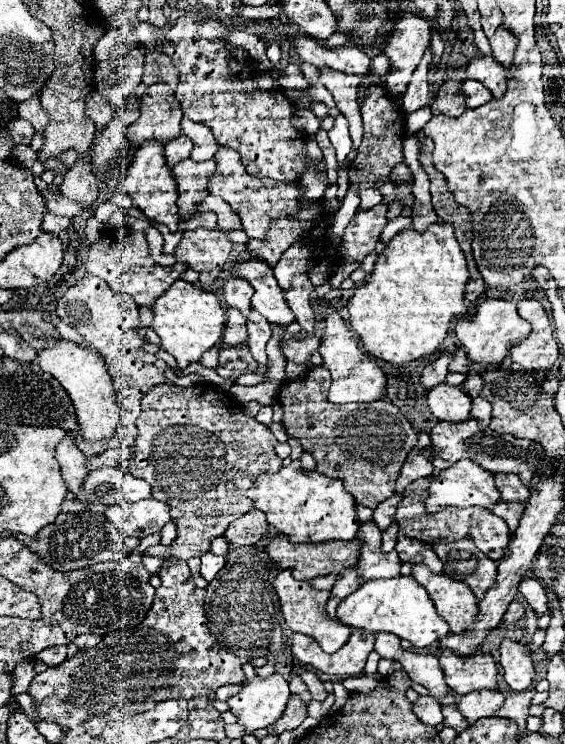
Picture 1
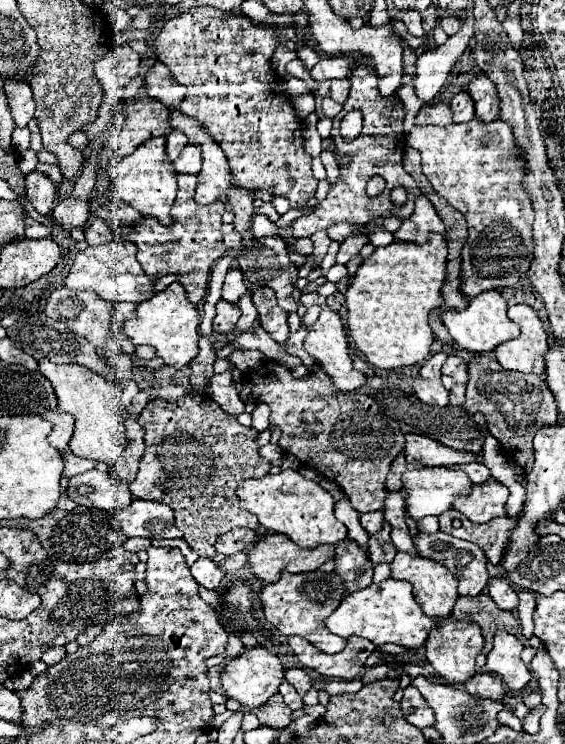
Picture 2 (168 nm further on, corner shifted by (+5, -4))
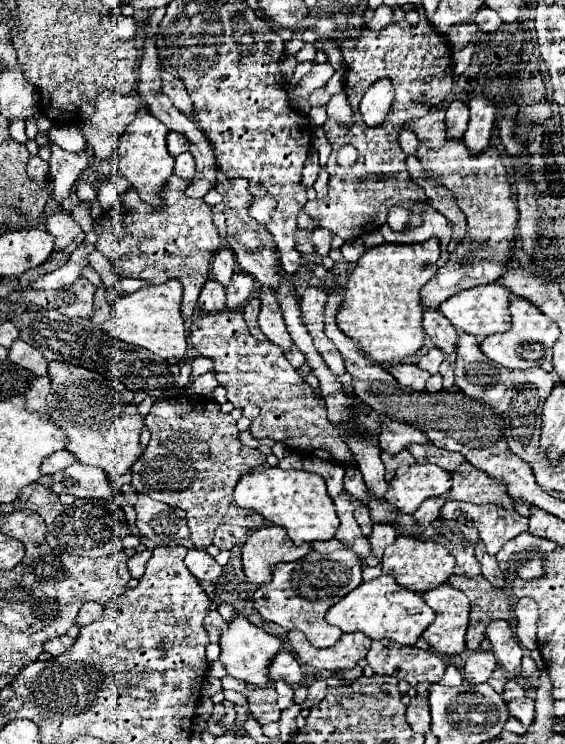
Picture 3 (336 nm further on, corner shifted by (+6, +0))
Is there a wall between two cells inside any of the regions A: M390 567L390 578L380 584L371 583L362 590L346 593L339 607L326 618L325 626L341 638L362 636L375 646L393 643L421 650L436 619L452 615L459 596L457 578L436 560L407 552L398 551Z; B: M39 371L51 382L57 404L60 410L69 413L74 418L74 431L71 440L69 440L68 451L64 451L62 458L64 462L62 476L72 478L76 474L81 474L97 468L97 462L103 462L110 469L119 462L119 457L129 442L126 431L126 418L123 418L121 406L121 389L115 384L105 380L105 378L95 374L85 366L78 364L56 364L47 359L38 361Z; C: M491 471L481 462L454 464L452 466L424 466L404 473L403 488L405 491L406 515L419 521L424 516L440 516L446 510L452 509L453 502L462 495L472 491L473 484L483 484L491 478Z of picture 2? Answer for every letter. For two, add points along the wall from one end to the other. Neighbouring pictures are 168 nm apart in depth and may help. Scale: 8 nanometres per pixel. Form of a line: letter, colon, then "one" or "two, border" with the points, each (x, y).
A: two, border (390, 578), (405, 580), (411, 586), (412, 596), (418, 606), (426, 615), (435, 619)
B: two, border (68, 451), (70, 450), (77, 456), (87, 457), (96, 462)
C: two, border (448, 467), (464, 471), (473, 483)

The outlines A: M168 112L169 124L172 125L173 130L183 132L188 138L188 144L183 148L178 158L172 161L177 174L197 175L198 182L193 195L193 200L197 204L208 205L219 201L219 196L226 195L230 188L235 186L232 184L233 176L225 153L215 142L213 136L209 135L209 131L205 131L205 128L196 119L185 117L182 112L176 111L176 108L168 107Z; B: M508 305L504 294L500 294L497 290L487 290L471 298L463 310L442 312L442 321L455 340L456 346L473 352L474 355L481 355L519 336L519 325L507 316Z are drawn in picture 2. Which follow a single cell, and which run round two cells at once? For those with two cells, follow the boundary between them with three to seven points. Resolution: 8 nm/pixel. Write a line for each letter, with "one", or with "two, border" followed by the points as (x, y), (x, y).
A: two, border (188, 144), (195, 144), (200, 150), (201, 169), (197, 175)
B: one

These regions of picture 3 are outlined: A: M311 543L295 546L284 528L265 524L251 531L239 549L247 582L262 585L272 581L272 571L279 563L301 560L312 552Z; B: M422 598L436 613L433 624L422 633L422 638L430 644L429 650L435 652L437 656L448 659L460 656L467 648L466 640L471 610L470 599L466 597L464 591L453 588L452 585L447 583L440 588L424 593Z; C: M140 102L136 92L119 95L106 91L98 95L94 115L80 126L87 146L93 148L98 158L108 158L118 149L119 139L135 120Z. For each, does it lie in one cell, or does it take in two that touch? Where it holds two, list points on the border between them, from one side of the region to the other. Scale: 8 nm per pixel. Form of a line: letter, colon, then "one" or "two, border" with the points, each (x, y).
A: one
B: one
C: one

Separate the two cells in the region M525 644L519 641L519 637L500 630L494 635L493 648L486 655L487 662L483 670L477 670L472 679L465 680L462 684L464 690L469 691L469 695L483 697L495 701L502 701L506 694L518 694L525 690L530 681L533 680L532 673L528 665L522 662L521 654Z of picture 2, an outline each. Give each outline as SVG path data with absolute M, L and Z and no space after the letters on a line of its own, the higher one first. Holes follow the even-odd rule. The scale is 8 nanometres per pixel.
M500 630L494 635L493 648L486 655L483 670L501 677L507 692L518 694L533 680L528 665L522 662L521 654L525 644L519 637Z
M477 670L476 675L472 679L465 680L462 687L469 691L469 695L495 701L502 701L502 698L508 694L506 686L502 684L501 677L484 670Z

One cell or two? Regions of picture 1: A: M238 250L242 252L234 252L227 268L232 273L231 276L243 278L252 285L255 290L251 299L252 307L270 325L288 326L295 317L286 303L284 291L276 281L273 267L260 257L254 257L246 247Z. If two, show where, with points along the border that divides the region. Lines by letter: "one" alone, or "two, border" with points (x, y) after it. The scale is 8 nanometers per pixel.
A: one

